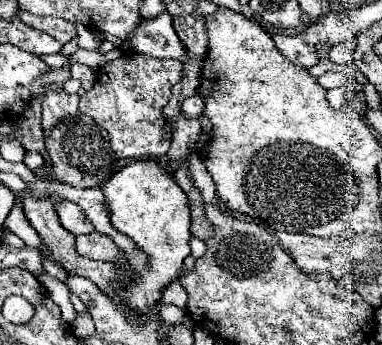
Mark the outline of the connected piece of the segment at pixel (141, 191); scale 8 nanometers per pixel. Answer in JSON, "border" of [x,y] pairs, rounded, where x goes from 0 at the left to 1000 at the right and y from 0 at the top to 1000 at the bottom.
{"border":[[[351,464],[319,493],[309,493],[277,533],[267,533],[272,591],[288,614],[293,655],[330,678],[351,713],[382,730],[393,777],[382,788],[340,788],[340,817],[309,841],[314,864],[330,875],[335,899],[372,916],[424,864],[429,835],[461,812],[476,788],[476,759],[497,736],[497,609],[482,551],[461,533],[414,470],[403,464]]]}

